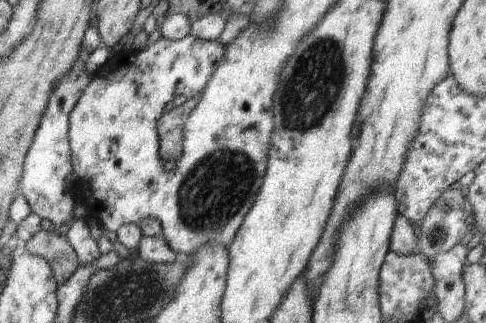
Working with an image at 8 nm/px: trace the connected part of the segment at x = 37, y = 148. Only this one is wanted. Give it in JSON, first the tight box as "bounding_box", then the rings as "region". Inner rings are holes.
{"bounding_box":[20,47,94,227],"region":[[[81,47],[73,67],[54,84],[45,111],[41,116],[33,141],[29,146],[20,189],[32,212],[41,219],[49,219],[57,227],[75,221],[75,201],[69,192],[73,179],[72,151],[70,150],[69,124],[71,110],[77,105],[83,90],[91,83],[94,74],[85,71],[85,62],[91,53]]]}

